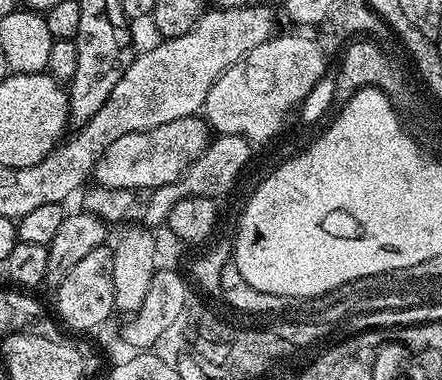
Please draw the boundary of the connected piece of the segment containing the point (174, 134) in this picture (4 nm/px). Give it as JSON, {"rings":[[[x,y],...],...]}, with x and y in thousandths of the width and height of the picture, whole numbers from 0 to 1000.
{"rings":[[[437,303],[400,311],[391,321],[373,321],[373,332],[346,332],[326,347],[283,353],[276,363],[265,363],[265,374],[256,374],[256,384],[247,384],[247,395],[238,395],[238,405],[229,405],[210,455],[213,482],[229,495],[292,495],[299,500],[333,495],[330,500],[348,500],[373,489],[376,482],[410,471],[414,453],[466,395],[473,376],[468,347],[473,350],[473,329],[466,313]]]}

